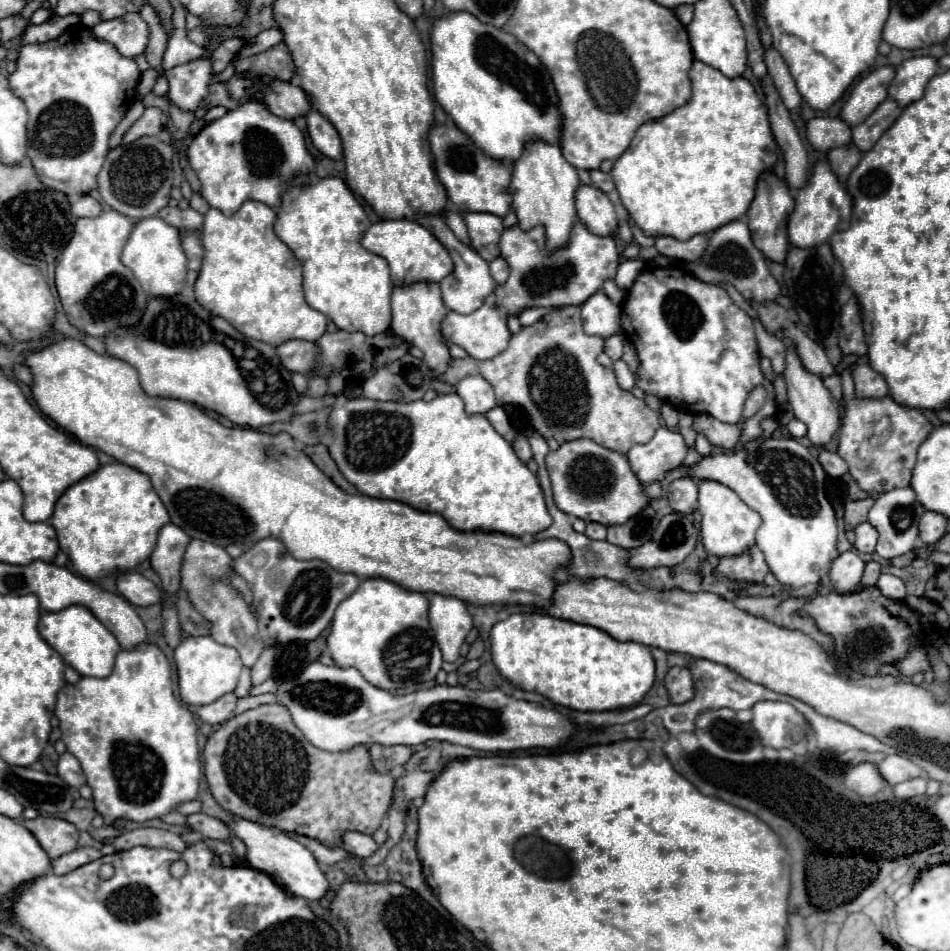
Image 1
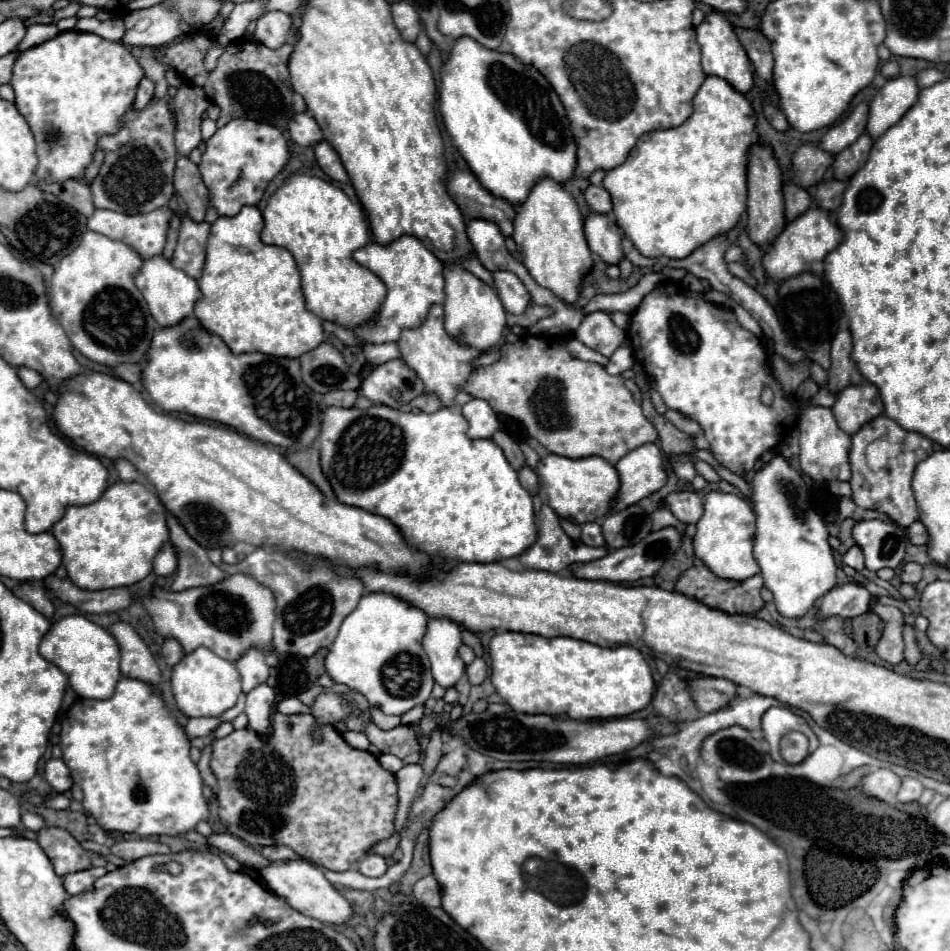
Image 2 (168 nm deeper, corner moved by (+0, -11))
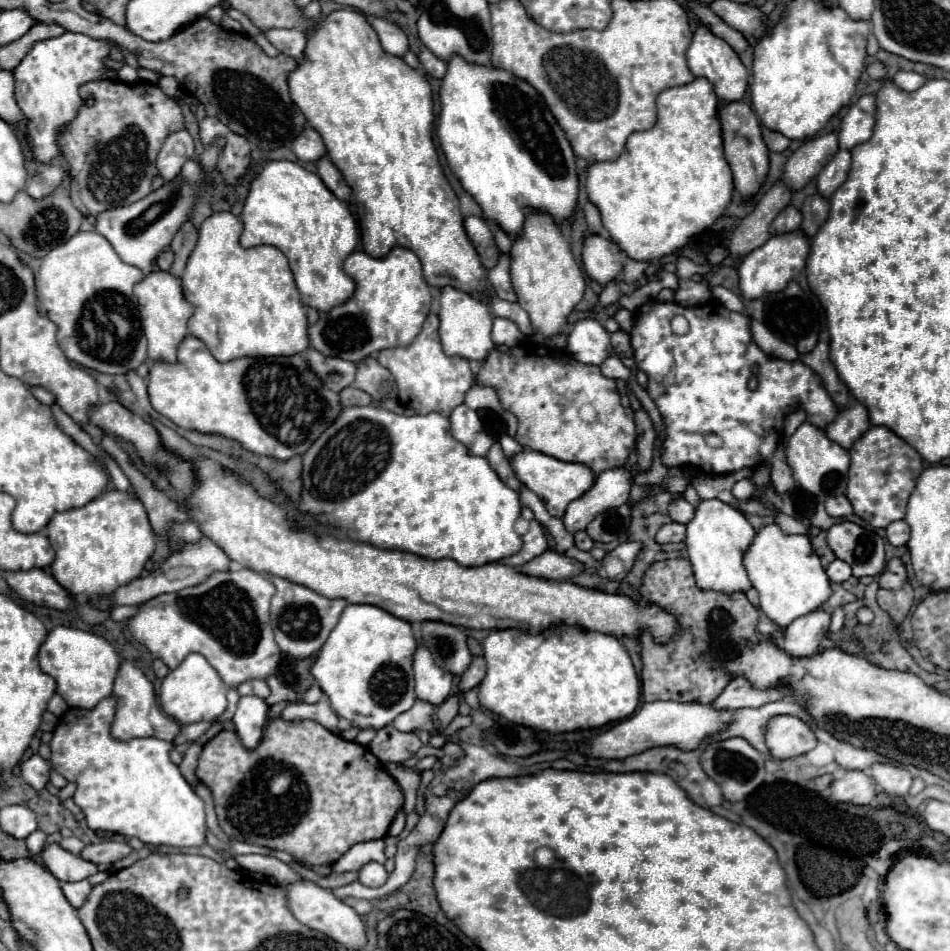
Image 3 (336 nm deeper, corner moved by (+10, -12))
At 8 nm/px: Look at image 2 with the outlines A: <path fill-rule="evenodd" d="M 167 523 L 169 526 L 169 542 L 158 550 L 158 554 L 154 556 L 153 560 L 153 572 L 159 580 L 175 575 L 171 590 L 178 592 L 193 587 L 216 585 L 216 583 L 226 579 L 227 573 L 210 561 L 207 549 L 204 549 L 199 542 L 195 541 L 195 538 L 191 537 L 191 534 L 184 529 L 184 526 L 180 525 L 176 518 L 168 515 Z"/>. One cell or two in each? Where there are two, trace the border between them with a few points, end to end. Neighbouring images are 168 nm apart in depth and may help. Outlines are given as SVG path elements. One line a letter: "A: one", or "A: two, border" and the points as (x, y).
A: two, border (168, 542), (176, 553), (175, 574)

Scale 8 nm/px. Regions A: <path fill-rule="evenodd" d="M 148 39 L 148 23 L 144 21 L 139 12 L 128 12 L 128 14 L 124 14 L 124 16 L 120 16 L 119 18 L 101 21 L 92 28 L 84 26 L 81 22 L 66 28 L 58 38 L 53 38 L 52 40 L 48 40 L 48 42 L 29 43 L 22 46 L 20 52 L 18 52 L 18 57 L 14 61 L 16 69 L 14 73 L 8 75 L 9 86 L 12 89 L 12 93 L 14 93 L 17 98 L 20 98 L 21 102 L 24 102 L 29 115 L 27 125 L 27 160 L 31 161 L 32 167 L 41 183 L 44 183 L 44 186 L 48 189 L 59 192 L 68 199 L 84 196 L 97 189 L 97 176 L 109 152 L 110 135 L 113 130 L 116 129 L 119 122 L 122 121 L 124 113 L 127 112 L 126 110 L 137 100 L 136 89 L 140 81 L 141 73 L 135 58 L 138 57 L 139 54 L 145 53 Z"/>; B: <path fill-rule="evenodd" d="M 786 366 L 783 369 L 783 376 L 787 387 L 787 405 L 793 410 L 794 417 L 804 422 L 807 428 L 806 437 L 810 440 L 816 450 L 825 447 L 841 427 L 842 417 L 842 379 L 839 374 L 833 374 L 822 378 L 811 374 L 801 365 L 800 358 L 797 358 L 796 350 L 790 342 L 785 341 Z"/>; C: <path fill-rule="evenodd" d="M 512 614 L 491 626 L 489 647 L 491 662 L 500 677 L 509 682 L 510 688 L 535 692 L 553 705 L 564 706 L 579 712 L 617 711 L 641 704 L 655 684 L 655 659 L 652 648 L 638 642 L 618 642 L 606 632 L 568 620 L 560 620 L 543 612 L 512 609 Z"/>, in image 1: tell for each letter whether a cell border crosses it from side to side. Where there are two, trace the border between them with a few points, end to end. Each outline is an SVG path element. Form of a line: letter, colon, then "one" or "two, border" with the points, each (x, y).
A: two, border (91, 28), (92, 33), (96, 37), (109, 41), (121, 53), (127, 57), (134, 58)
B: two, border (822, 378), (823, 385), (836, 400), (841, 402)
C: one

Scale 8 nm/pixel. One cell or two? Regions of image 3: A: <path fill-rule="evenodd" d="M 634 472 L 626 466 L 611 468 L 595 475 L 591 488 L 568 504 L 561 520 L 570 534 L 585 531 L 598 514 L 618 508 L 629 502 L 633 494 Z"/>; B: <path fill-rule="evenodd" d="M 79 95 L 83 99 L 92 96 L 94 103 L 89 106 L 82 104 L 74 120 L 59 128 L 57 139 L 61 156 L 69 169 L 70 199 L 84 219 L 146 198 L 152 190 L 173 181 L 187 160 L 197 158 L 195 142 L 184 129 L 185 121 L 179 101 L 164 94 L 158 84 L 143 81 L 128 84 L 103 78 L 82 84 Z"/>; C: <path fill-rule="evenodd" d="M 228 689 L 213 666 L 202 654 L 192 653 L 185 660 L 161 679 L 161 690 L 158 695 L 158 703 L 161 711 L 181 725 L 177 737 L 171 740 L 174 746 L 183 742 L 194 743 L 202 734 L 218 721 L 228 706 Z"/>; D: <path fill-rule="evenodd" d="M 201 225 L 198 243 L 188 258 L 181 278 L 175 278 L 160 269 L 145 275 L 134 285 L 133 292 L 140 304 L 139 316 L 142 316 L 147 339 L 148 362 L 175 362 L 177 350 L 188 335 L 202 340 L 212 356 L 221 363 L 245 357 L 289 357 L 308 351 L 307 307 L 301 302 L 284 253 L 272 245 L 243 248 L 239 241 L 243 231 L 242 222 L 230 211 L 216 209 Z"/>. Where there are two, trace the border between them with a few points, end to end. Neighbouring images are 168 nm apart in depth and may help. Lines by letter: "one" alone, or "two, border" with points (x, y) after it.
A: one
B: two, border (184, 129), (170, 133), (163, 141), (155, 157), (156, 171), (165, 181)
C: two, border (212, 723), (209, 721), (198, 721), (181, 725)
D: two, border (179, 278), (183, 297), (193, 308), (186, 324), (189, 334)

